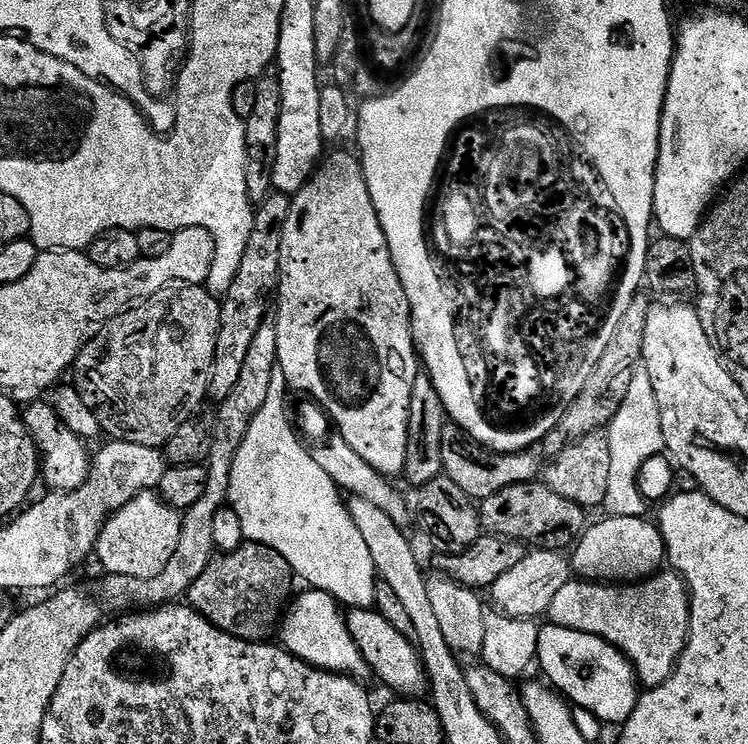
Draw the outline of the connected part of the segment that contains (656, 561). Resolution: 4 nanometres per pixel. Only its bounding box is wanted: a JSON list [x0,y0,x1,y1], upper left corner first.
[570,516,666,584]

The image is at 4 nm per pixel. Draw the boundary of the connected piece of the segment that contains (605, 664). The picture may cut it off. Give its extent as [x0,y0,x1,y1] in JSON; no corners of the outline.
[536,623,642,726]

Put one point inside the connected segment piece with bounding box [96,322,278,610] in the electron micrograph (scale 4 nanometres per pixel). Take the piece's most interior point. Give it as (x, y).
(196, 548)

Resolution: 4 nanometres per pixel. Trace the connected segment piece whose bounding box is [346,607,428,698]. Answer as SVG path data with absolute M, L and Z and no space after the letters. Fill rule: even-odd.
M375 607L351 609L346 619L350 634L354 638L354 646L358 646L362 658L366 658L369 673L373 677L377 676L390 691L396 692L392 694L400 698L420 698L428 692L428 674L424 671L424 659L420 657L420 649L409 637L398 634L398 630L394 630L394 626L390 626L390 622L386 622L386 618L382 618L382 614Z

